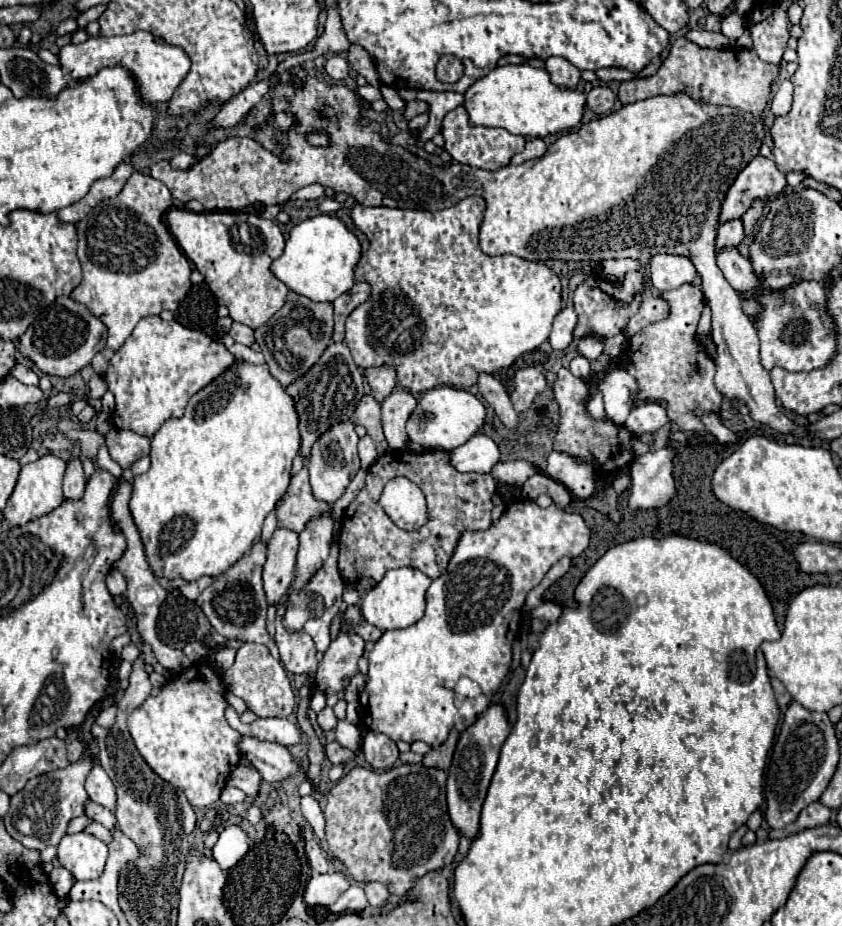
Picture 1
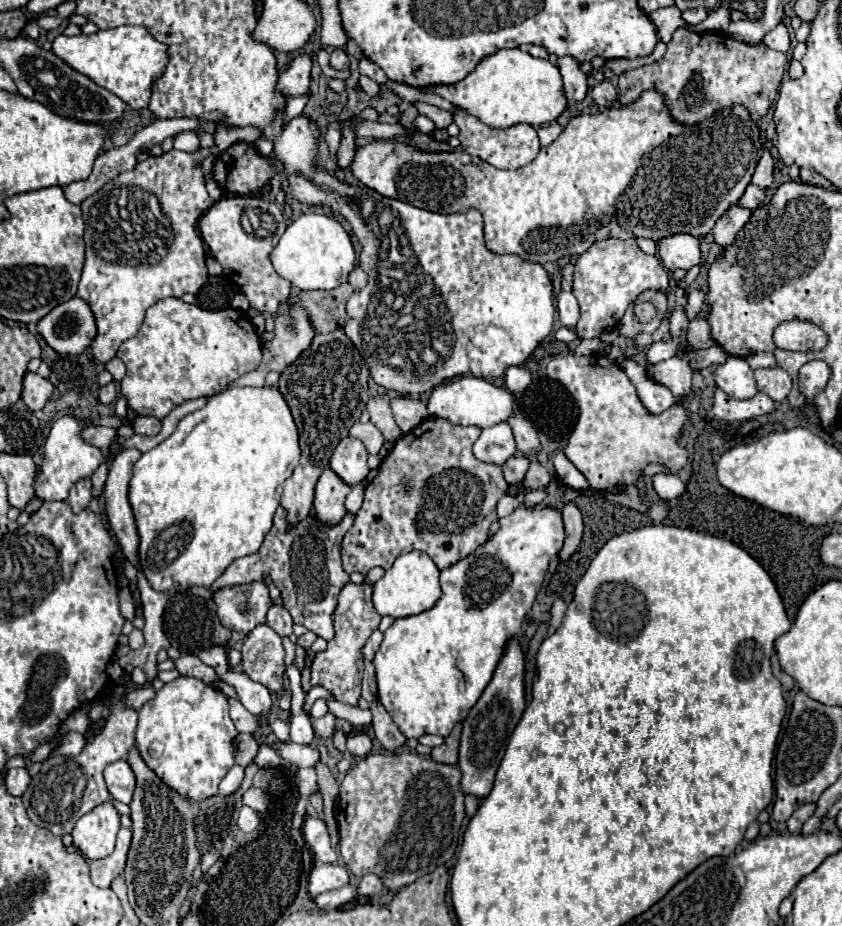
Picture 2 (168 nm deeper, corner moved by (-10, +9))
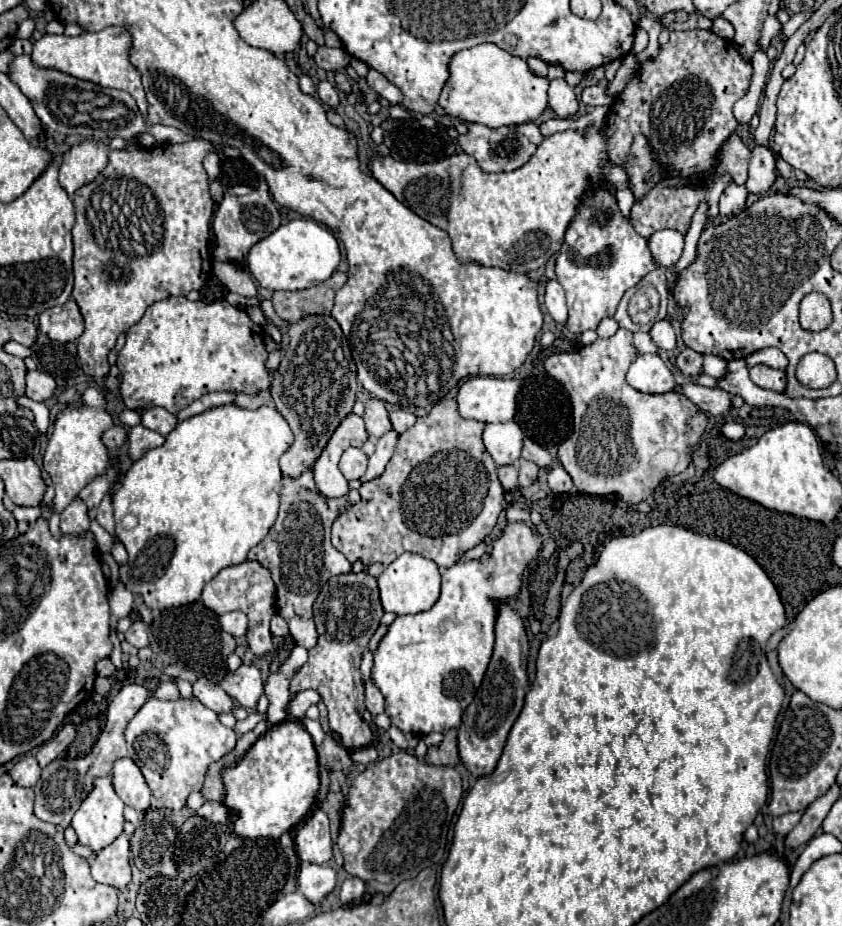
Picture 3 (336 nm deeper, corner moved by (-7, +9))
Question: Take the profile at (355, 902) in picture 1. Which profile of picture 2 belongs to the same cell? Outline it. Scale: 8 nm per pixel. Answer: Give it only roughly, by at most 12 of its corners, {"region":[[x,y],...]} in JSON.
{"region":[[354,886],[324,892],[314,898],[320,910],[334,910],[356,898]]}

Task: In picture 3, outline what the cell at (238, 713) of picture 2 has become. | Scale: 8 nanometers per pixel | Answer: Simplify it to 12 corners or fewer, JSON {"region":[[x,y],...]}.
{"region":[[205,676],[193,696],[217,714],[233,714],[233,698]]}

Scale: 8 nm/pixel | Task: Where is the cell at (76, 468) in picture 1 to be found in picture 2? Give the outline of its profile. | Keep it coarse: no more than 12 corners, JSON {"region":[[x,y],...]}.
{"region":[[90,480],[72,486],[68,504],[76,514],[92,500]]}

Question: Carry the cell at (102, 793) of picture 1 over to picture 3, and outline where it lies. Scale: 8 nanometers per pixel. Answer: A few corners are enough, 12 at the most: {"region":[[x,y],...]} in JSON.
{"region":[[131,758],[113,766],[113,788],[131,808],[145,812],[149,786]]}

